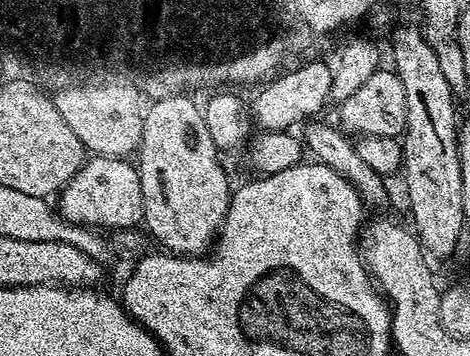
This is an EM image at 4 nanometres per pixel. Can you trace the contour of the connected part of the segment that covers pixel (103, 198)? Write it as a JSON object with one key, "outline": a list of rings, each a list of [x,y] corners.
{"outline":[[[107,155],[87,158],[82,168],[71,177],[57,196],[56,210],[69,223],[95,229],[137,228],[142,223],[144,213],[144,197],[140,193],[137,166],[129,158],[117,159]]]}

